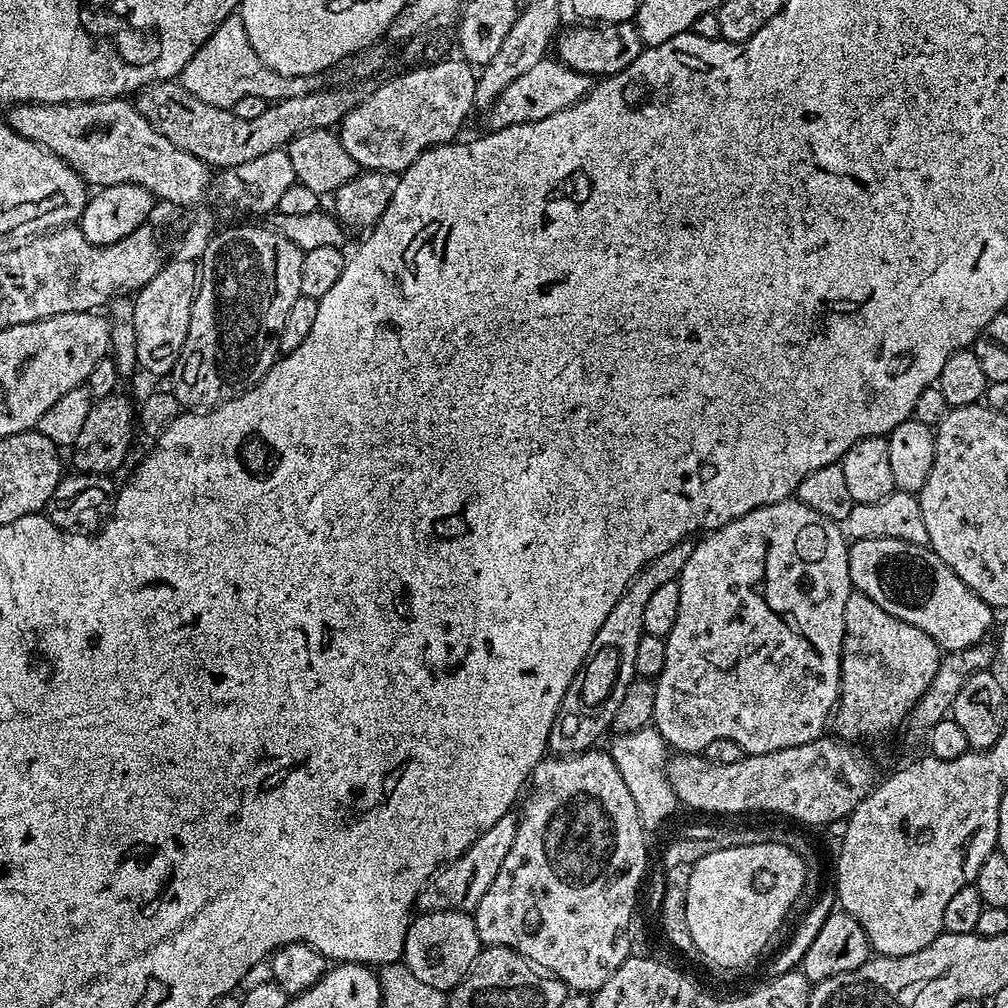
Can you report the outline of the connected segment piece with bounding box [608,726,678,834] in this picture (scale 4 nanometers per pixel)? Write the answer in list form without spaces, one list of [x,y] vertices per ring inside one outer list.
[[[655,727],[615,735],[608,755],[618,766],[622,780],[629,787],[634,806],[647,833],[658,829],[676,810],[678,801],[667,774],[668,747]]]

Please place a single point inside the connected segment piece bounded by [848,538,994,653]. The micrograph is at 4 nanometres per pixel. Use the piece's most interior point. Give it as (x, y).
(908, 580)

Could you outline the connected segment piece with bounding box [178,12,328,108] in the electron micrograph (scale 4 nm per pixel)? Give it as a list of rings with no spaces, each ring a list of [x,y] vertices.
[[[236,12],[229,15],[207,42],[195,52],[178,77],[184,89],[202,102],[219,108],[232,108],[239,99],[246,97],[258,97],[269,102],[305,97],[325,89],[328,82],[325,79],[327,77],[323,73],[286,76],[270,70],[262,62],[262,58],[258,58],[257,51],[250,44],[249,35],[246,34],[245,23]]]

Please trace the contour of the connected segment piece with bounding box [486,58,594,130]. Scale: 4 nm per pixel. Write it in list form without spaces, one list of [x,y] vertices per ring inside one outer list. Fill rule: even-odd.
[[[545,58],[530,70],[526,70],[526,74],[514,78],[514,82],[506,86],[506,90],[496,95],[496,99],[492,101],[486,112],[489,124],[487,127],[495,130],[550,118],[550,114],[558,114],[558,110],[566,110],[566,106],[574,106],[581,98],[588,95],[593,83],[593,77],[561,64],[559,59]]]

